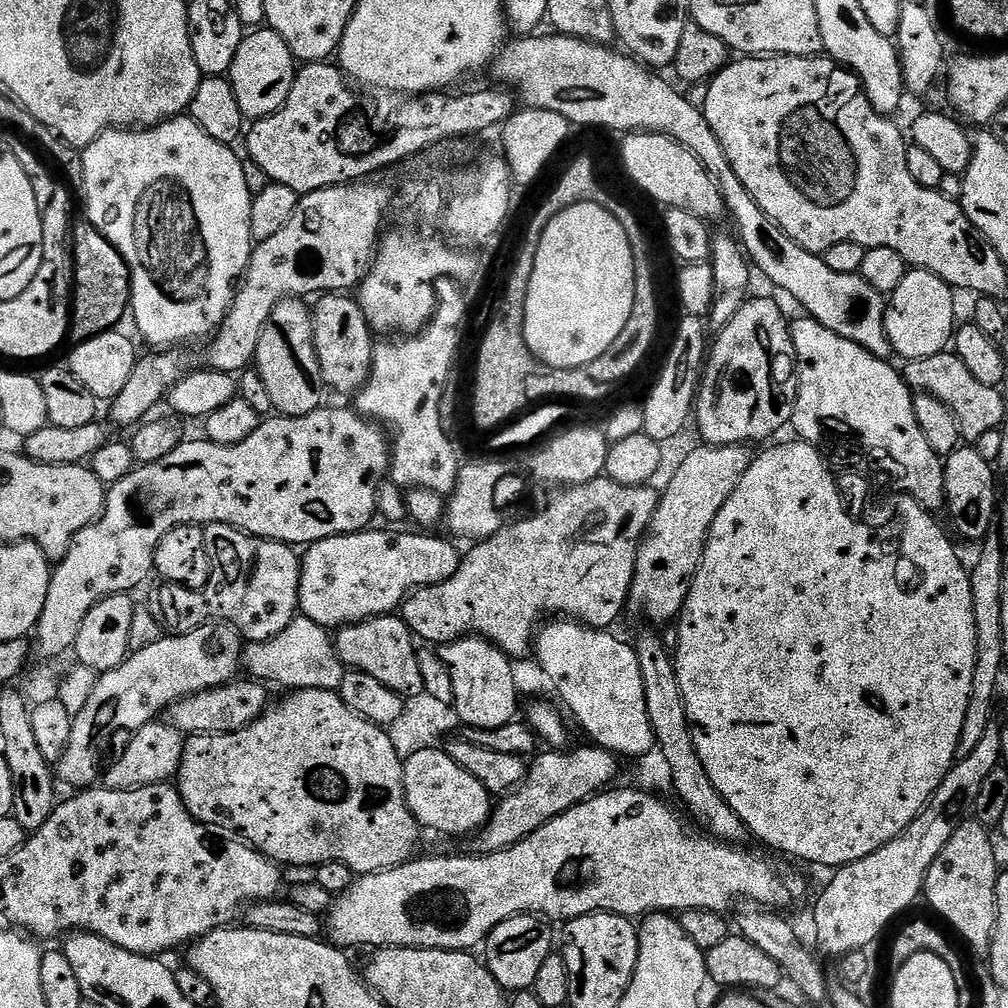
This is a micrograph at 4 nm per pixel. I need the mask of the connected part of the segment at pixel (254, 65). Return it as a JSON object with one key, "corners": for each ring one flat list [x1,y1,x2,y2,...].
{"corners":[[267,26,261,27,259,30,249,31,238,46,238,54,234,54,234,62,226,77,232,84,234,98,238,98,238,110,242,110,245,121,255,122,267,116,273,116,278,109,282,108,294,86,297,71,298,62,290,54,290,46,286,46,286,42,282,42,278,33,273,32]]}

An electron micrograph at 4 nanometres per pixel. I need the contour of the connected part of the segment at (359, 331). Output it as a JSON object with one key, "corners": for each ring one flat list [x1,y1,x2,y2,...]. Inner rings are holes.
{"corners":[[324,294,316,302,317,304,314,304,316,357,323,387,333,388,336,392,355,394,364,387,372,372,374,333,368,327,366,314,362,314,359,303,348,294]]}

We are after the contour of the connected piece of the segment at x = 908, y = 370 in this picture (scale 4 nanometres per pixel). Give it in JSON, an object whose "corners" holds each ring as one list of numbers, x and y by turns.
{"corners":[[945,350,930,358,905,363,903,367,904,382,913,393,933,396,942,401,956,416,961,433,967,439,969,436,969,441,975,442,982,434,995,432,1001,427,1000,423,1004,420,1004,396,1000,393,1001,389,978,382,978,378,966,370,955,351]]}

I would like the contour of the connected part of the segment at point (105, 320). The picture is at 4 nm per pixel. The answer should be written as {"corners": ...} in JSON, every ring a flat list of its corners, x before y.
{"corners":[[81,222,74,228,74,243,70,248,70,255,74,265,74,279,70,289,70,340,73,345,86,342,90,338,111,332,123,316,130,312,132,298,132,277,128,274,128,264,118,254,118,250,102,235,94,225]]}

